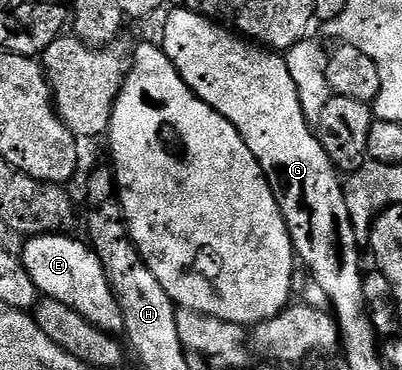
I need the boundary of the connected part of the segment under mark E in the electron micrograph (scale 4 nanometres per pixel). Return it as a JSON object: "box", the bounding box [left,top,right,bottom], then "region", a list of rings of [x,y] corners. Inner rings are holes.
{"box":[20,233,124,335],"region":[[[69,233],[35,234],[25,239],[26,247],[20,253],[20,261],[28,276],[36,284],[39,295],[68,304],[84,320],[88,320],[105,334],[121,335],[124,331],[124,316],[120,304],[112,292],[100,260],[85,241],[69,238]]]}

